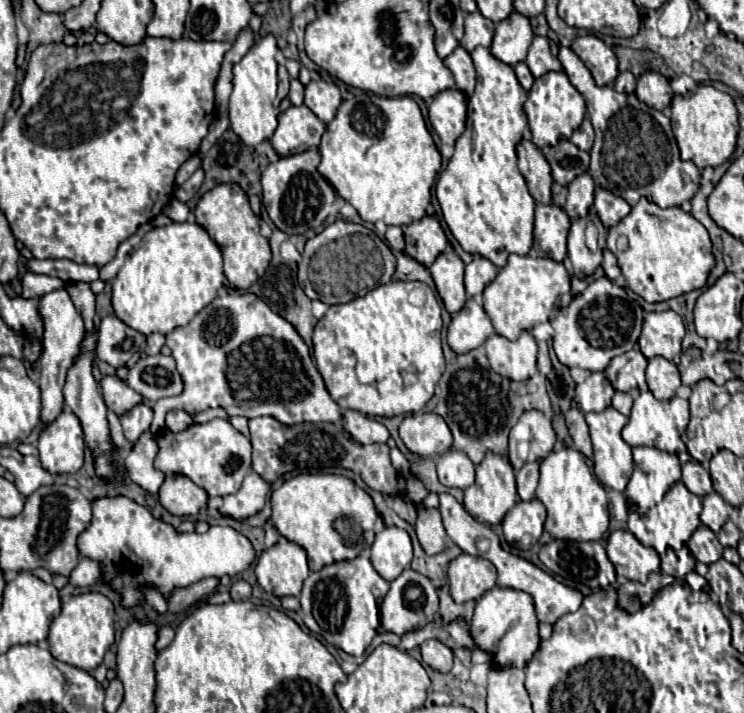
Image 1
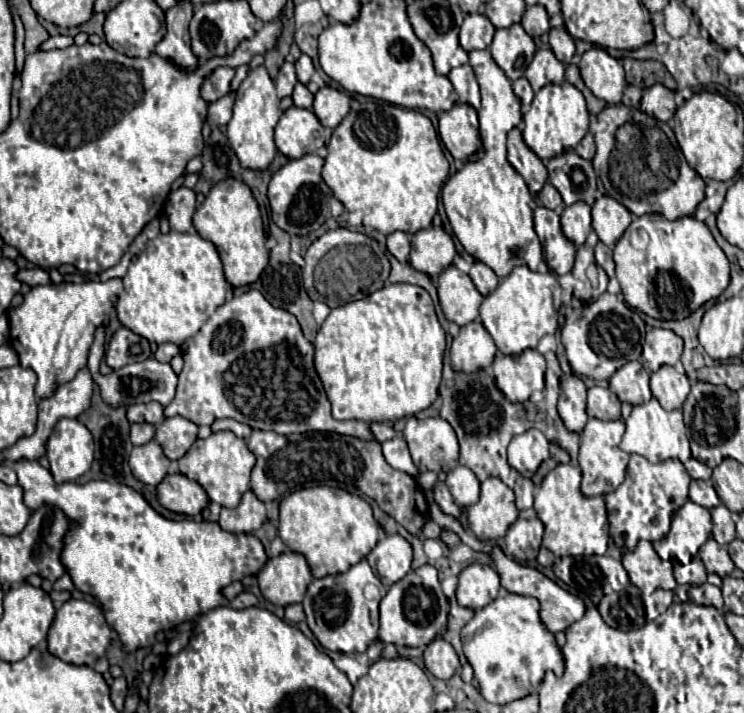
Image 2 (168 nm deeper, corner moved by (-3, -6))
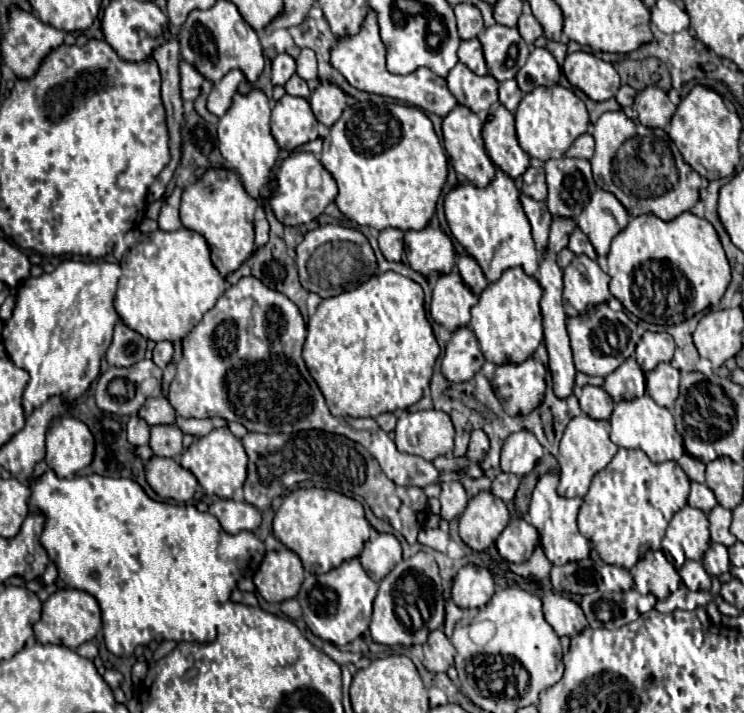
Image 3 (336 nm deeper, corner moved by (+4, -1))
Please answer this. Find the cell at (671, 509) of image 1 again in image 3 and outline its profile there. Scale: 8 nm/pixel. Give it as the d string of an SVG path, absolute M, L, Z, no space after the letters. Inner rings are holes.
M685 506L669 522L661 551L678 571L687 559L702 563L709 542L707 514L697 508Z

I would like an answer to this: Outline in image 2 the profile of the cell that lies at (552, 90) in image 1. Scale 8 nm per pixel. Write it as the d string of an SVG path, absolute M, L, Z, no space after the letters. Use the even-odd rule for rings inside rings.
M572 83L544 85L536 93L530 105L530 111L524 115L522 135L524 135L526 145L540 159L550 159L550 157L562 155L564 151L574 149L582 141L582 137L588 133L588 123L590 123L590 113L586 109L586 101Z

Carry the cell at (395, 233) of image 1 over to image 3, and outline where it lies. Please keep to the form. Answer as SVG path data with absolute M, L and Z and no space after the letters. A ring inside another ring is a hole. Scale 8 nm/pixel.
M385 228L379 234L379 248L383 252L383 256L389 262L401 262L405 244L403 244L403 232L397 228Z

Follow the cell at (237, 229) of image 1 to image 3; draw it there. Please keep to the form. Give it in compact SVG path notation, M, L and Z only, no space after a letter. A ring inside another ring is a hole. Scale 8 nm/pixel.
M209 168L201 178L195 178L181 196L181 222L185 228L199 232L211 250L211 262L221 276L235 272L253 252L253 214L257 202L243 190L237 174L227 168Z

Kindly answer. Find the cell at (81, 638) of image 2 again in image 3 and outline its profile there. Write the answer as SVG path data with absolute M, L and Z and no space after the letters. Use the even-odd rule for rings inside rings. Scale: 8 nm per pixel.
M57 590L43 604L41 620L35 624L35 640L41 644L63 644L67 648L77 648L87 640L93 640L101 630L101 610L97 600L81 590Z

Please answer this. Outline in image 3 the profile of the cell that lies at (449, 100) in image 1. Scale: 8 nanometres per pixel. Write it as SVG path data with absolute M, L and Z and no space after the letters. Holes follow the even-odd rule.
M461 104L443 118L443 140L445 140L445 150L451 158L451 164L459 176L469 180L477 188L485 188L495 178L495 172L497 172L495 164L485 152L481 128L483 128L483 120L475 112L471 112L467 106L461 106Z

